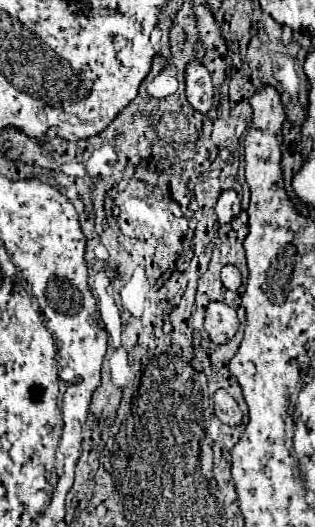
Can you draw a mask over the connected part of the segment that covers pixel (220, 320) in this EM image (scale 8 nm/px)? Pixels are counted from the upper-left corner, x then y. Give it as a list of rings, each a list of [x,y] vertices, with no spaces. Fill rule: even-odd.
[[[210,302],[206,308],[204,328],[214,344],[226,344],[238,330],[238,316],[226,302]]]

